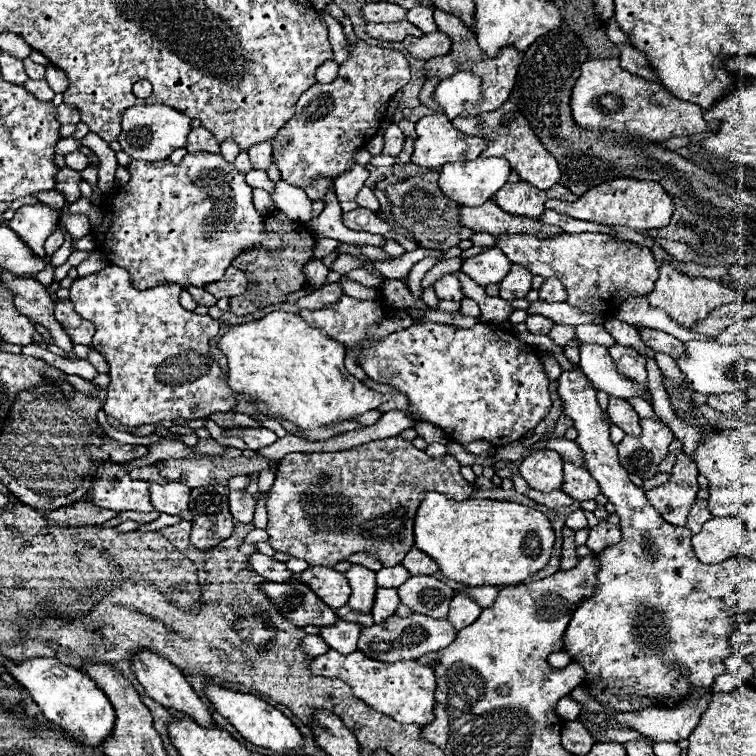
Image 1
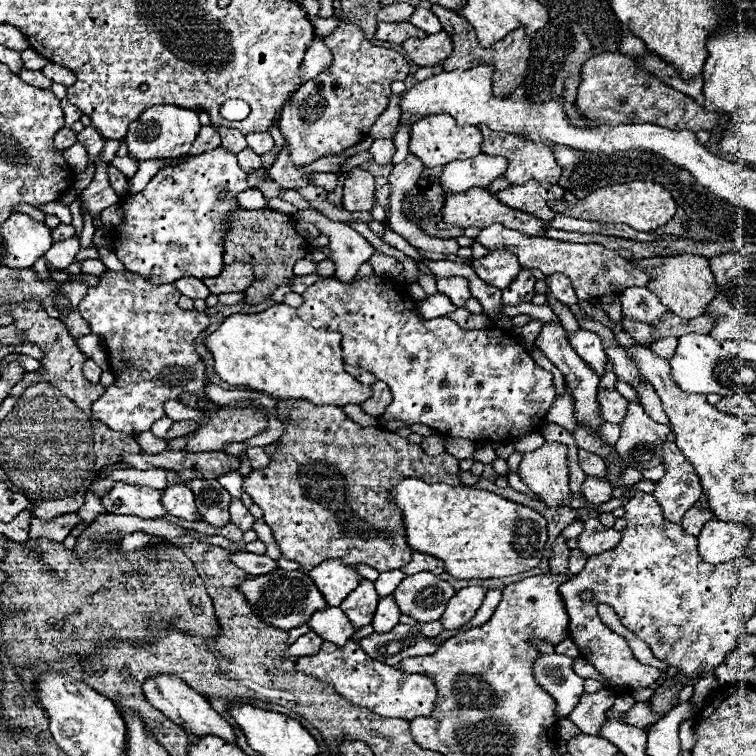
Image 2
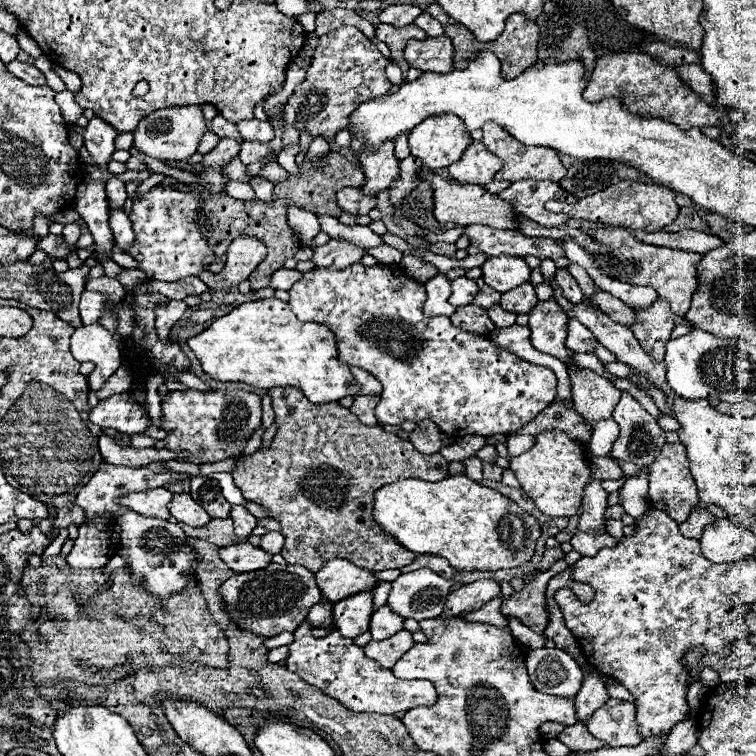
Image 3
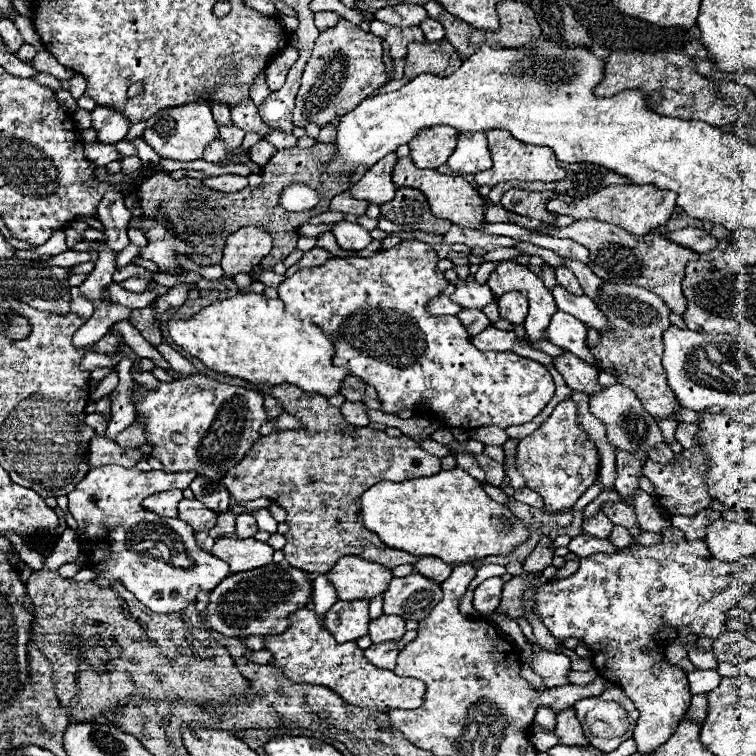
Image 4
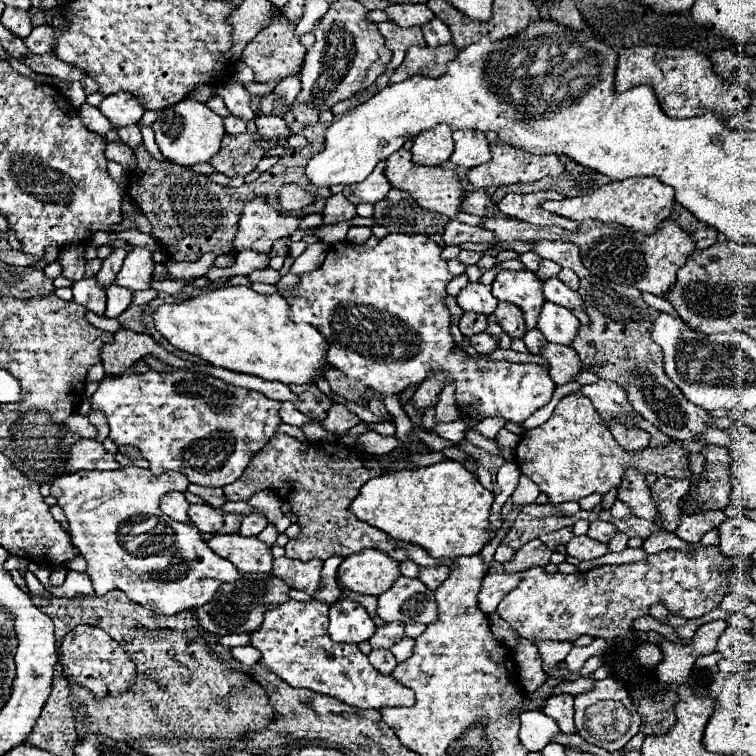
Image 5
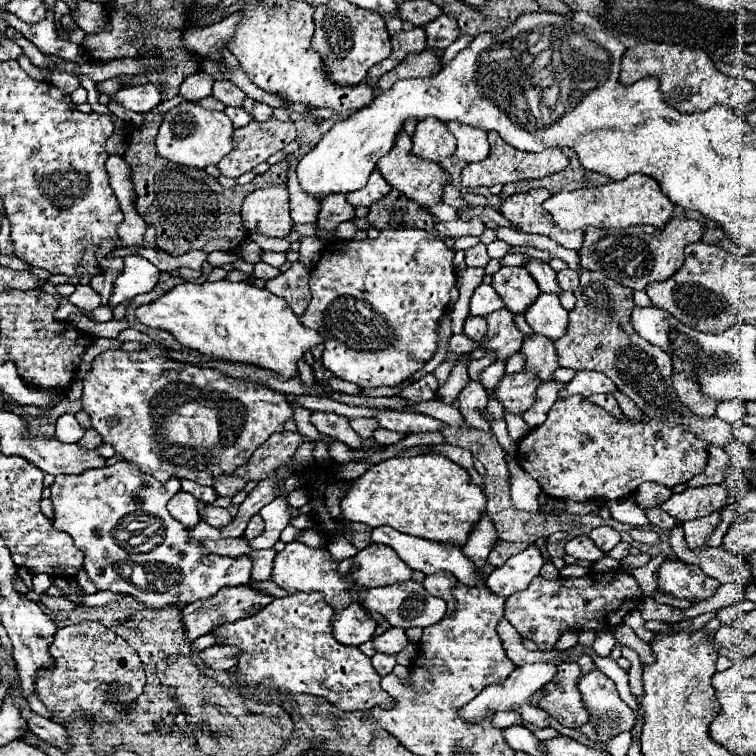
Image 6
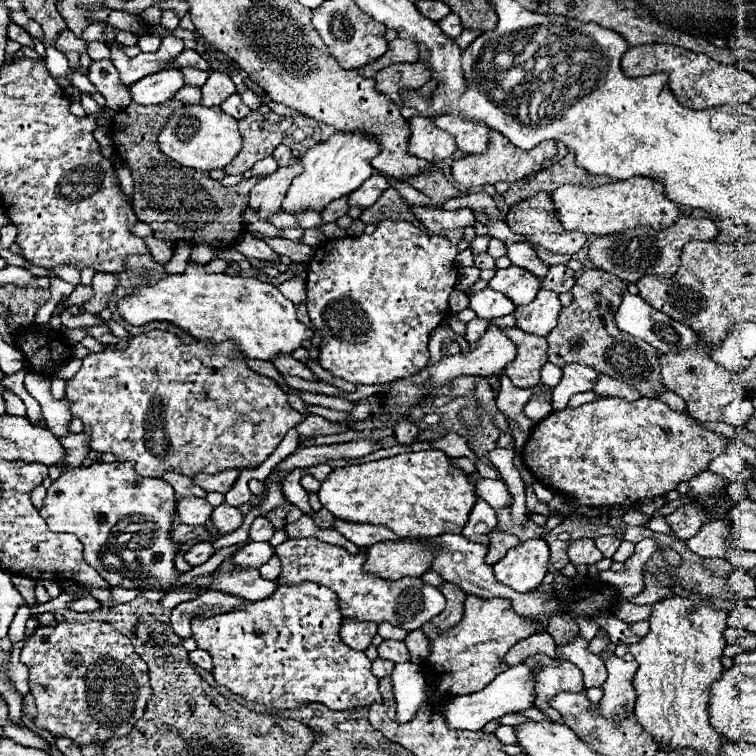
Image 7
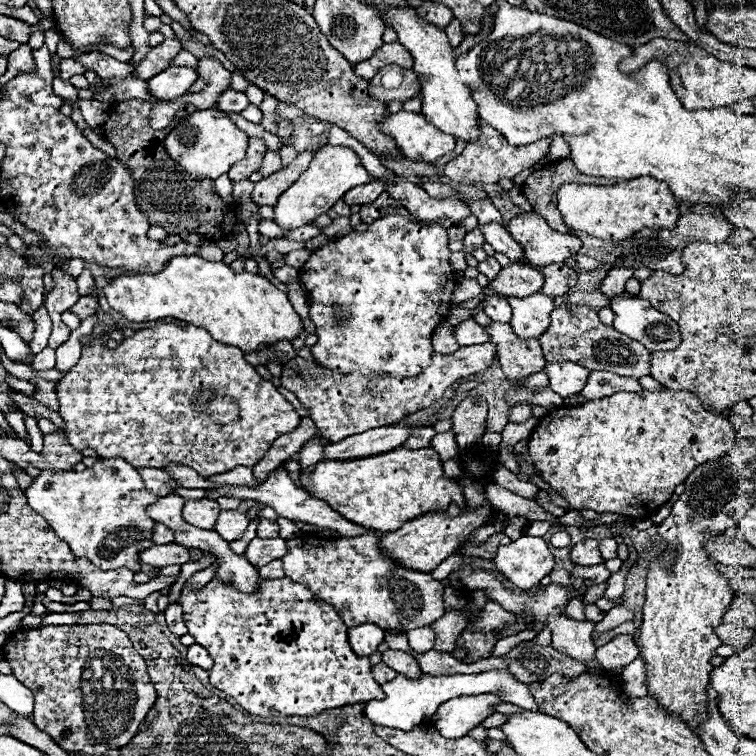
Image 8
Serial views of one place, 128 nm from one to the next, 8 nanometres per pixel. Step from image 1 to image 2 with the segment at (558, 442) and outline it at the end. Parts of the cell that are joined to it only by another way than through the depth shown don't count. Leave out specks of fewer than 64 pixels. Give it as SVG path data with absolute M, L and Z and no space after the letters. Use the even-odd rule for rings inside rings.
M578 448L578 462L580 462L580 468L584 470L584 474L588 476L598 476L598 478L604 478L606 476L606 464L600 456L588 452L588 450L582 450Z

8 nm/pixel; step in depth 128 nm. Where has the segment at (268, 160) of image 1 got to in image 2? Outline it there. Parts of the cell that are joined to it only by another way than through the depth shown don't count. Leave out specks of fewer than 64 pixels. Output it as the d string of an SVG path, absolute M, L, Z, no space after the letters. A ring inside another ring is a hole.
M268 132L248 134L248 136L246 136L246 140L248 140L248 148L252 148L258 156L264 156L264 154L266 154L266 152L270 152L270 150L272 150L272 146L274 146L274 140L272 140L272 136L270 136Z

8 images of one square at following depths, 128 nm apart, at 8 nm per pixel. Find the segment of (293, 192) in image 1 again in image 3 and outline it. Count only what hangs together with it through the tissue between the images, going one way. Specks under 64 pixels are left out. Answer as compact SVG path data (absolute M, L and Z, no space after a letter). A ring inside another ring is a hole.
M330 240L324 246L314 248L312 262L316 266L328 266L332 270L342 270L344 266L352 266L352 262L362 262L366 256L366 248L356 246L346 240Z

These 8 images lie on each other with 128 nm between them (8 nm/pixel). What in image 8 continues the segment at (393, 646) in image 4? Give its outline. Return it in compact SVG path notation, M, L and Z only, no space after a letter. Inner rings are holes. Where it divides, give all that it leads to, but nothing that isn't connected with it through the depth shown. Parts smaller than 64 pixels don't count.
M380 662L380 664L372 666L372 676L378 684L384 684L384 682L390 682L396 676L396 670L392 670L392 668L384 666L384 662Z

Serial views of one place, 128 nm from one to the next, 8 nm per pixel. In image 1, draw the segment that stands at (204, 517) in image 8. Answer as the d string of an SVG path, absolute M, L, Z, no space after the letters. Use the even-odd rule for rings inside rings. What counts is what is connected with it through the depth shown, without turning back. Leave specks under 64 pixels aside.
M100 462L92 476L92 488L88 490L92 504L108 510L140 510L152 512L148 482L132 480L128 470L116 462Z

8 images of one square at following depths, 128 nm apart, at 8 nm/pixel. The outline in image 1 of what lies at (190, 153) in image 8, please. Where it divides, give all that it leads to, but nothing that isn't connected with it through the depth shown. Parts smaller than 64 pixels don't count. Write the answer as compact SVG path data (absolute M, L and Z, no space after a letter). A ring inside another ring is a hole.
M164 104L132 106L122 116L122 132L118 136L118 144L134 160L166 160L176 148L186 144L188 132L192 130L190 122L192 118Z

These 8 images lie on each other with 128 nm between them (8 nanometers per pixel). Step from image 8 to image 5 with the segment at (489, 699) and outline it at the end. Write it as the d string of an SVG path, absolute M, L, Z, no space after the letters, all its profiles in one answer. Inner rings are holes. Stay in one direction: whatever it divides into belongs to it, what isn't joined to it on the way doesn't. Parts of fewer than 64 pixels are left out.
M522 712L519 718L519 739L530 752L540 752L540 748L552 744L554 736L560 734L556 722L542 712Z

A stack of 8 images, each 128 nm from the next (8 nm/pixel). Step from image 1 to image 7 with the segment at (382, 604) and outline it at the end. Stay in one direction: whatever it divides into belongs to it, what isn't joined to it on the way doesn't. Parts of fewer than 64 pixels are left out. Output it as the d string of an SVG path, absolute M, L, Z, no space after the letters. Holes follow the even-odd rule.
M384 640L378 646L378 656L392 662L408 662L408 648L400 640Z

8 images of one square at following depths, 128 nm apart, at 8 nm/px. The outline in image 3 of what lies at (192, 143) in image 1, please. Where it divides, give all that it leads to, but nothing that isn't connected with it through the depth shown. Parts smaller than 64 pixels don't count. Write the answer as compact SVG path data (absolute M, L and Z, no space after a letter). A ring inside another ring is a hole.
M208 130L208 132L204 134L204 138L200 140L198 152L200 152L200 154L208 154L216 144L218 144L218 136L216 136L212 130Z

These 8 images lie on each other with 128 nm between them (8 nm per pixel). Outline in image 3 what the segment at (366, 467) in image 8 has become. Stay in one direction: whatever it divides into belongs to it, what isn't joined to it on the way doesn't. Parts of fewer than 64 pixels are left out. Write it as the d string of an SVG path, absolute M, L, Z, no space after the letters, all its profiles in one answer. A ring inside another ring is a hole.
M450 476L440 482L402 478L376 490L374 520L414 554L448 558L458 572L496 572L518 568L534 556L542 530L538 520L500 492L480 486L466 476Z

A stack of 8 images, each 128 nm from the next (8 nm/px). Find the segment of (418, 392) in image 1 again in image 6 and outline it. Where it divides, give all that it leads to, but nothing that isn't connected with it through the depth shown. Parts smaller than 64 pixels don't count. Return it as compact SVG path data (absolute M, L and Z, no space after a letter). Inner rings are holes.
M404 228L404 230L380 230L380 236L370 240L348 240L348 242L332 242L324 248L320 262L316 264L316 268L310 274L310 292L312 292L312 300L306 308L306 312L300 316L300 322L306 328L314 328L318 330L326 342L324 342L324 354L322 354L322 362L324 366L338 378L348 380L358 384L360 388L382 388L382 386L398 386L402 384L406 378L410 378L414 372L422 370L422 366L436 354L438 350L438 336L440 336L440 320L444 316L446 304L450 302L450 290L456 284L456 274L454 274L454 266L452 266L452 258L454 252L450 248L444 246L442 240L436 240L430 232L426 230L418 230L418 228ZM522 370L514 374L504 374L502 380L492 390L492 396L504 406L506 412L522 416L536 402L536 390L542 380L532 370Z

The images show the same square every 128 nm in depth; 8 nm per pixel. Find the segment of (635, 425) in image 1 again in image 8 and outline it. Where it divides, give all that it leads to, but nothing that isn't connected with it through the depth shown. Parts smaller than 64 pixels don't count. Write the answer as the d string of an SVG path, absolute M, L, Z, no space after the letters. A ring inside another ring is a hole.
M492 322L490 326L486 326L486 332L492 336L492 342L498 348L498 360L510 382L522 386L528 376L540 372L546 366L538 339L518 338L512 332L512 326L500 322Z

